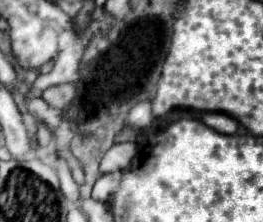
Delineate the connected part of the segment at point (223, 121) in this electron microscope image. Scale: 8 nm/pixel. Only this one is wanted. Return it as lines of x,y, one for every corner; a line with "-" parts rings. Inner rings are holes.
203,114
203,122
221,134
235,134
239,122
227,114

